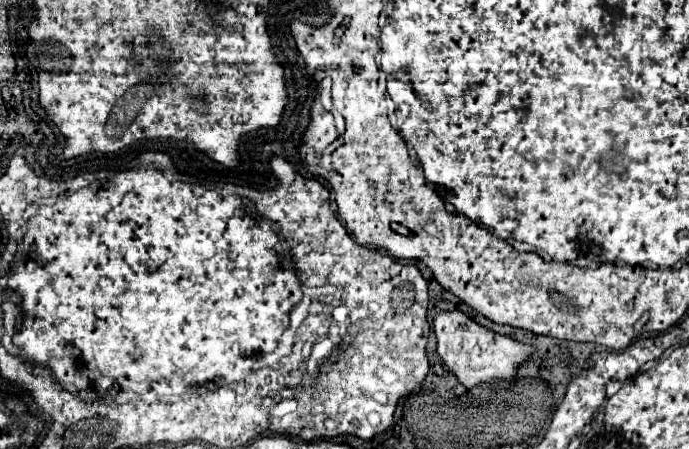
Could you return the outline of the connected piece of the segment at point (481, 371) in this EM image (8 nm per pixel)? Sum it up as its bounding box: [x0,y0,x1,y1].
[433,310,535,388]

